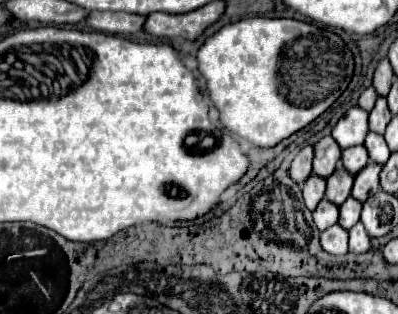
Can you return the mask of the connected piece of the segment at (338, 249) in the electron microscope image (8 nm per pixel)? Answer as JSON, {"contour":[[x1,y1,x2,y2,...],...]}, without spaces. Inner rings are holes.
{"contour":[[339,224,329,226,329,230,321,232,321,246,329,254,343,256,347,252,347,230]]}

